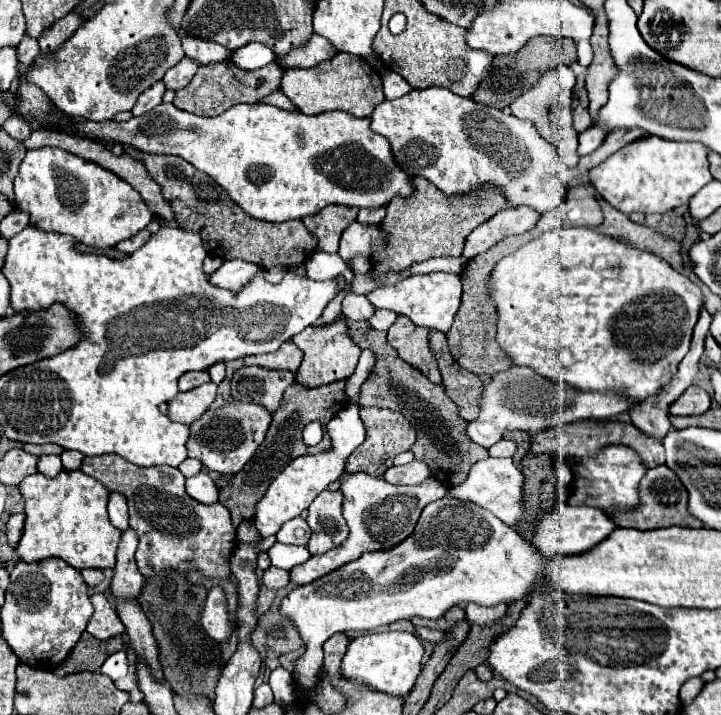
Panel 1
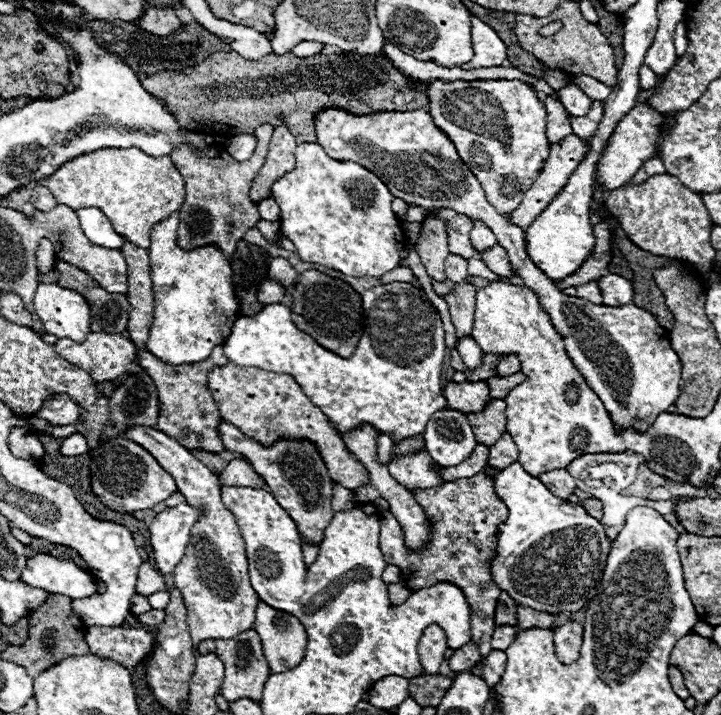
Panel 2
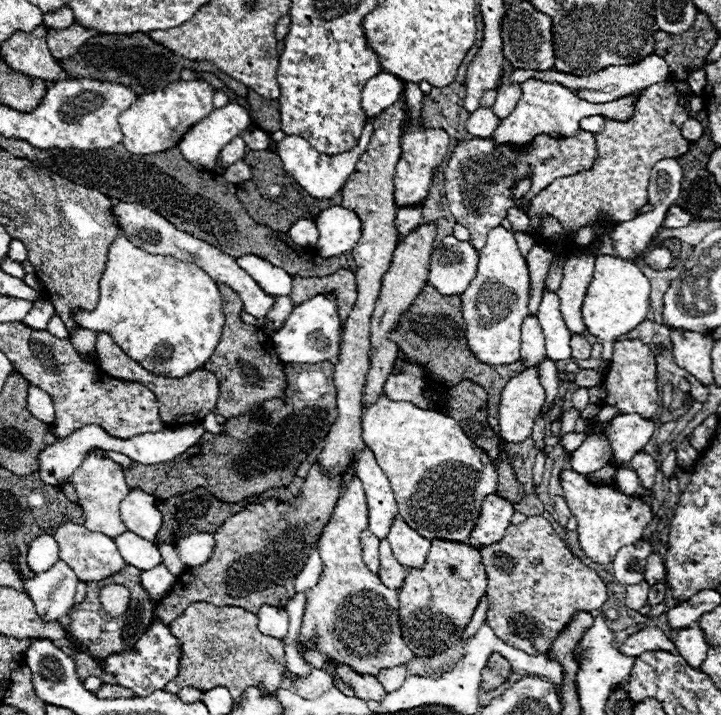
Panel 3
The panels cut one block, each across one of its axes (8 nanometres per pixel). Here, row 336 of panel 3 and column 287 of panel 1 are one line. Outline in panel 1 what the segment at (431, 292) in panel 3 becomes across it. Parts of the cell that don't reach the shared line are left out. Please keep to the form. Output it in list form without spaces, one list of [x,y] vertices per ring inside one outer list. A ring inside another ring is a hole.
[[[294,382],[282,398],[282,404],[278,406],[278,410],[272,414],[272,424],[268,428],[268,434],[264,438],[264,442],[260,444],[260,450],[256,450],[256,454],[252,456],[252,462],[248,462],[248,466],[244,466],[244,470],[240,470],[238,474],[234,474],[228,482],[228,486],[220,488],[218,492],[218,502],[224,504],[230,510],[232,516],[232,524],[234,528],[238,528],[242,524],[242,520],[254,520],[254,512],[256,512],[256,504],[258,500],[266,494],[268,486],[272,484],[272,480],[298,456],[304,454],[318,454],[330,448],[330,436],[324,430],[324,438],[320,444],[316,446],[306,446],[302,442],[302,428],[312,422],[312,420],[320,420],[324,426],[332,420],[334,412],[342,410],[346,406],[346,396],[344,396],[344,382],[332,382],[320,388],[304,388],[298,382]]]

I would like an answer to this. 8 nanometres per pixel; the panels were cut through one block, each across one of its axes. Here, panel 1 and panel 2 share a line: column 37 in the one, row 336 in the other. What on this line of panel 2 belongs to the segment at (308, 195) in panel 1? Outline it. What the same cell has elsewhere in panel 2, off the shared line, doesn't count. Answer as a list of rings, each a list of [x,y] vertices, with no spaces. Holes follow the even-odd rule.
[[[90,332],[84,342],[72,342],[70,338],[62,338],[58,344],[54,344],[54,350],[68,360],[72,366],[84,370],[90,374],[94,382],[110,382],[120,376],[124,376],[130,366],[136,362],[136,346],[130,342],[130,338],[118,336],[118,334],[106,334],[106,332]]]

